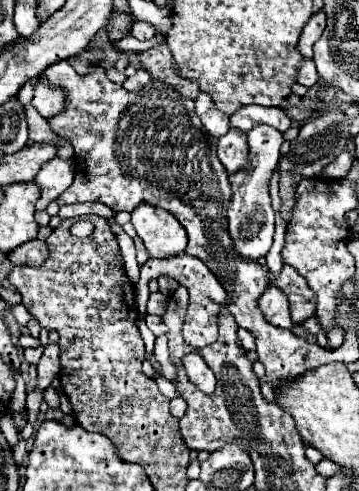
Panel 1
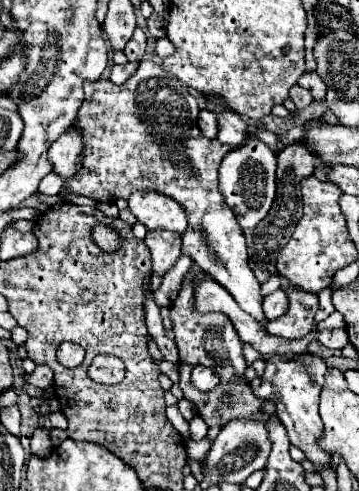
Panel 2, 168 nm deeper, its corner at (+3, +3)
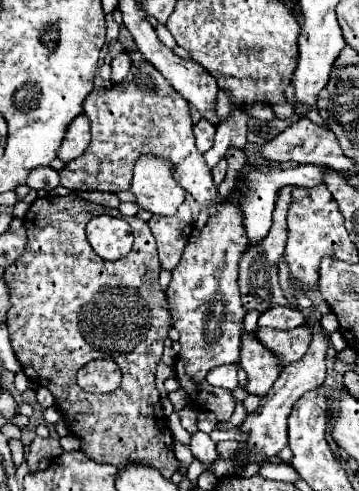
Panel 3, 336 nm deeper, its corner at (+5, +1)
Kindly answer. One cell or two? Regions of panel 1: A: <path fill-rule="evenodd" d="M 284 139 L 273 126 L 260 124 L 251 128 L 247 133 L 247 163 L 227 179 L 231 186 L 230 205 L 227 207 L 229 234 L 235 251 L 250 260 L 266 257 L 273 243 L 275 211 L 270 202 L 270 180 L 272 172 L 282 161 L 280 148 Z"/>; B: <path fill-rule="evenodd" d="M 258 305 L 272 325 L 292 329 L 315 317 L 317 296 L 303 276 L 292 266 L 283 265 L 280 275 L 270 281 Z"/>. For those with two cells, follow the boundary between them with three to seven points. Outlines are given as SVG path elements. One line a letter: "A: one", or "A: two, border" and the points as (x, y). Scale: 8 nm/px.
A: one
B: two, border (273, 280), (275, 285), (286, 296), (290, 319), (295, 324)

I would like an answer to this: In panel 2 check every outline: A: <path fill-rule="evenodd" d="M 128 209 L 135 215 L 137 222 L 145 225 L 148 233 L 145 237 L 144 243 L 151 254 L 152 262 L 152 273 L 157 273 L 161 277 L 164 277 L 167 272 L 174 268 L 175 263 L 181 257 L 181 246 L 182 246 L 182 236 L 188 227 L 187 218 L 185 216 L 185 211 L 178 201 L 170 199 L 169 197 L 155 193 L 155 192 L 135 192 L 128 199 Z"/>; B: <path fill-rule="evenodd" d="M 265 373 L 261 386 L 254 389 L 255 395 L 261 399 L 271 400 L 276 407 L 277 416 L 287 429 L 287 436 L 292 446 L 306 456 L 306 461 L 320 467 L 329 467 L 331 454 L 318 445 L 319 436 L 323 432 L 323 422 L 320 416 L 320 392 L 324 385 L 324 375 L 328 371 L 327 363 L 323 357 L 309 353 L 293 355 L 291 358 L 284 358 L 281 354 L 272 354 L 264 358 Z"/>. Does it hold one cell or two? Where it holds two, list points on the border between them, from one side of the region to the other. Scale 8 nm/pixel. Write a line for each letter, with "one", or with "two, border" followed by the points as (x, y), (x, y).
A: two, border (148, 232), (150, 230), (163, 229), (177, 232), (181, 236)
B: one

